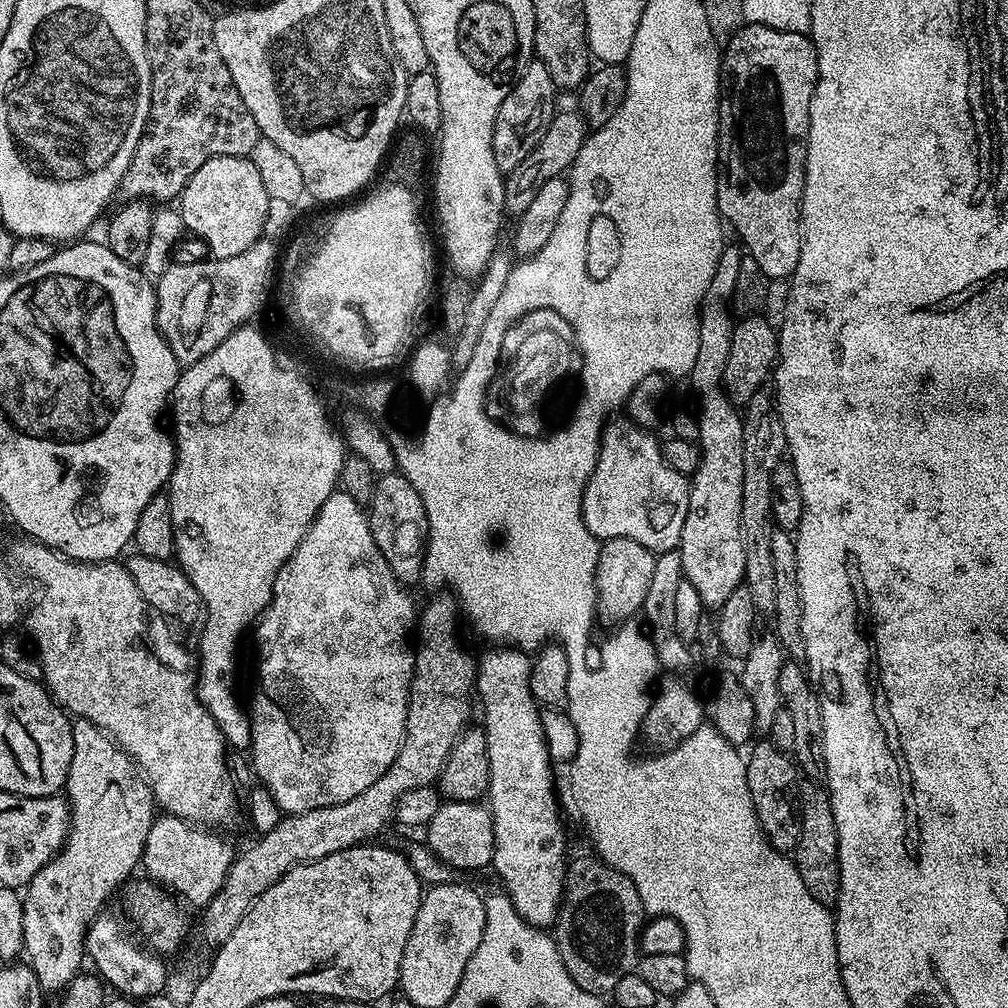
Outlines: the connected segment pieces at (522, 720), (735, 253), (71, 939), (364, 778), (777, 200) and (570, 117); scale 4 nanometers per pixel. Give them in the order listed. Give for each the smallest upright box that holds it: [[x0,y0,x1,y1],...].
[[475,646,566,929],[679,246,746,610],[23,719,154,994],[250,490,418,813],[716,24,817,282],[504,111,586,214]]

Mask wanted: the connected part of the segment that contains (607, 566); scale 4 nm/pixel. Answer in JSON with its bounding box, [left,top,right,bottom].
[596,538,656,625]

